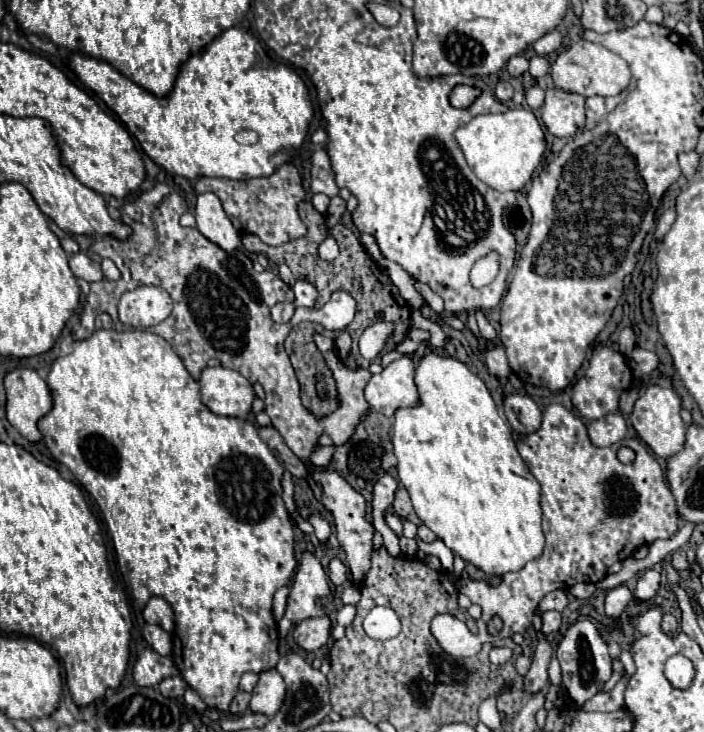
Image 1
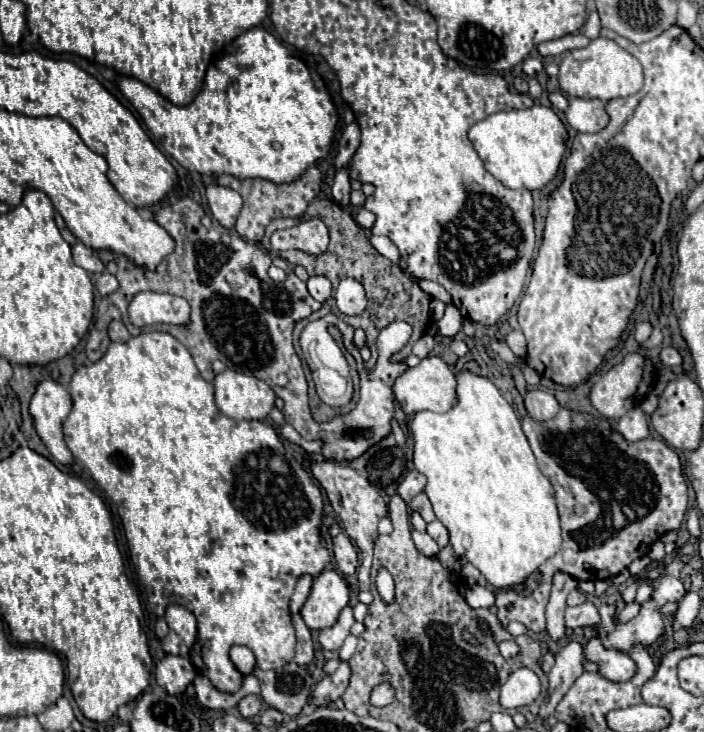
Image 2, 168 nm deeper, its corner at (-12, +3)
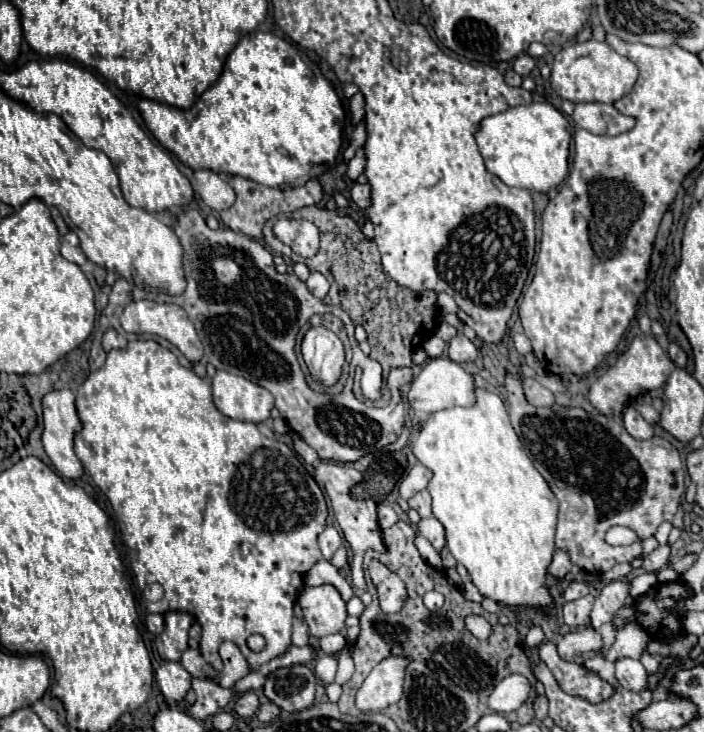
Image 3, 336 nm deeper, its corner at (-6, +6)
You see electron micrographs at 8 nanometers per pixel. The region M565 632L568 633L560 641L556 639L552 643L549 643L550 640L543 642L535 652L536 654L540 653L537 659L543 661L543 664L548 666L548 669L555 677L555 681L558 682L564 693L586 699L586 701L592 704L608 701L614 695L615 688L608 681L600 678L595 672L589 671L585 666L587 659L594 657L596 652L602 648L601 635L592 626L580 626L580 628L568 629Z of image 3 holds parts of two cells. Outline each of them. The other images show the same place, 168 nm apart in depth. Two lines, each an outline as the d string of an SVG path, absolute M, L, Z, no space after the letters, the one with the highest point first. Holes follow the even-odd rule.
M592 626L568 629L566 635L556 639L557 653L561 659L574 663L585 664L587 659L594 657L602 648L602 638Z
M546 640L537 648L538 660L548 666L564 693L586 699L589 703L598 704L608 701L614 695L615 688L600 678L598 674L589 671L585 664L574 663L561 659L557 653L556 641Z

